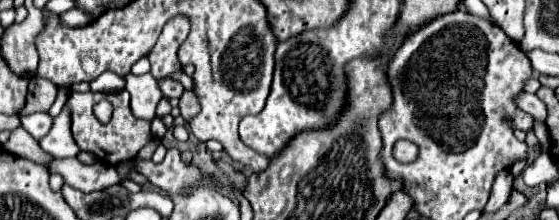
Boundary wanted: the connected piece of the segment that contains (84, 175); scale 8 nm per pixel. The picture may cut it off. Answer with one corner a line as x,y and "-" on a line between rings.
54,159
48,169
60,173
68,185
84,193
102,191
122,181
114,165
104,165
100,161
96,161
94,165
84,165
78,159

